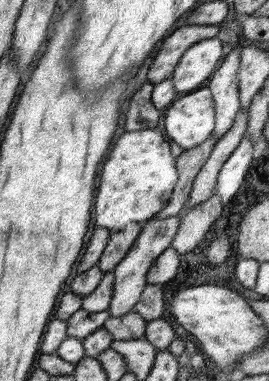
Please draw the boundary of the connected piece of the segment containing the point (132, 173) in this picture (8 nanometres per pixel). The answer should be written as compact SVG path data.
M136 130L124 132L114 148L110 150L108 160L100 170L100 186L94 198L94 222L111 232L121 231L128 223L146 223L168 204L178 181L174 156L170 152L170 144L158 130Z

